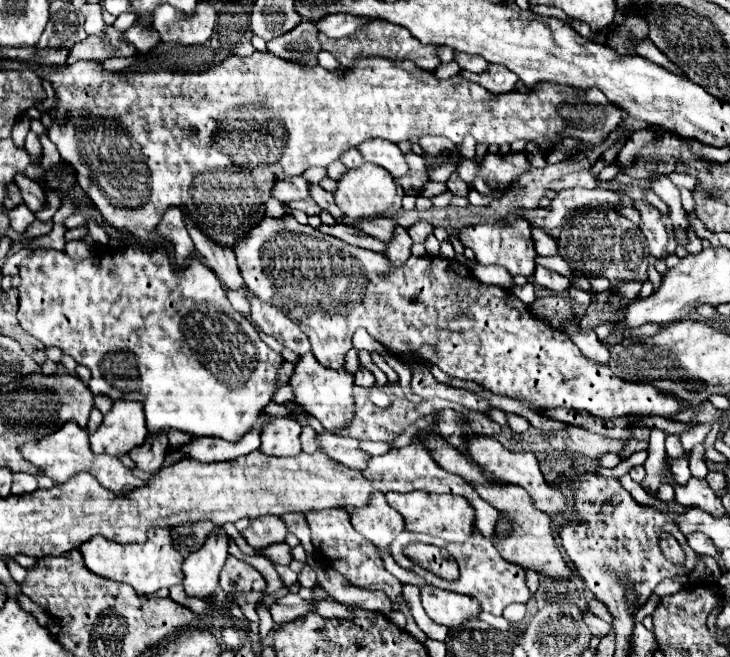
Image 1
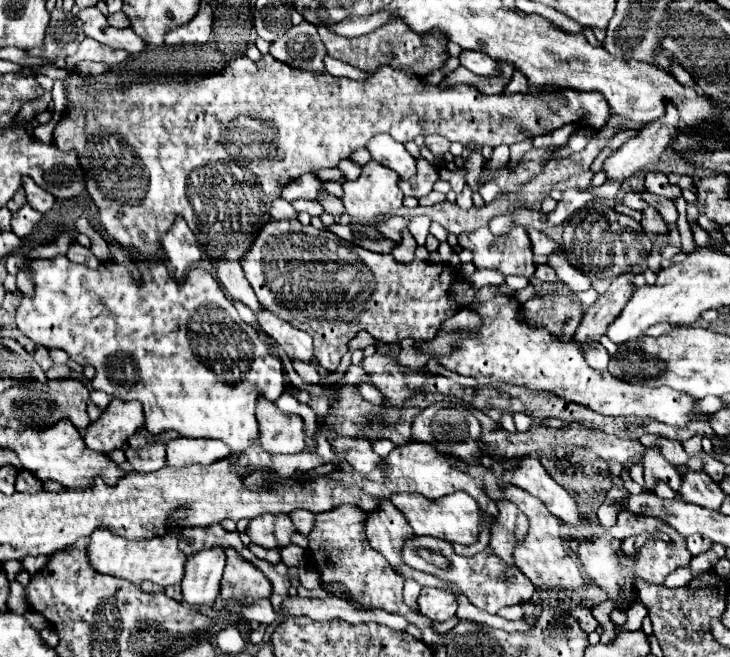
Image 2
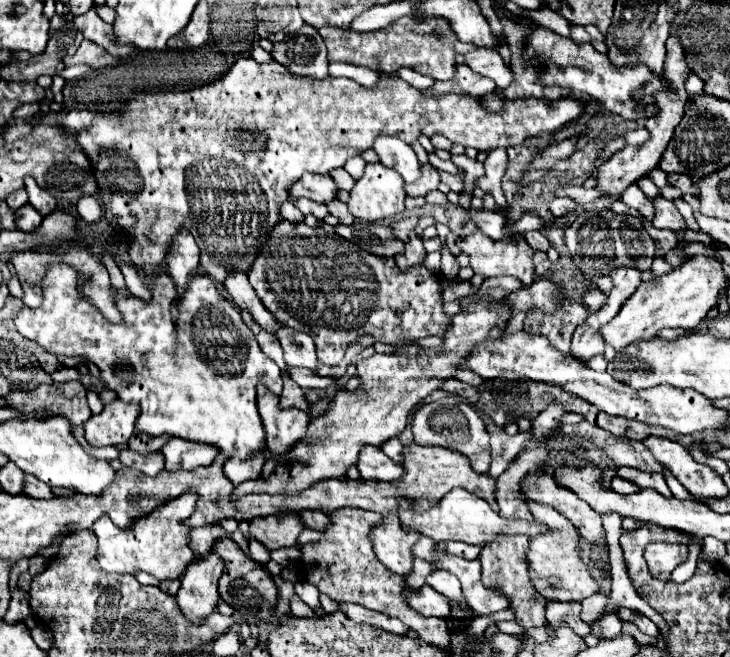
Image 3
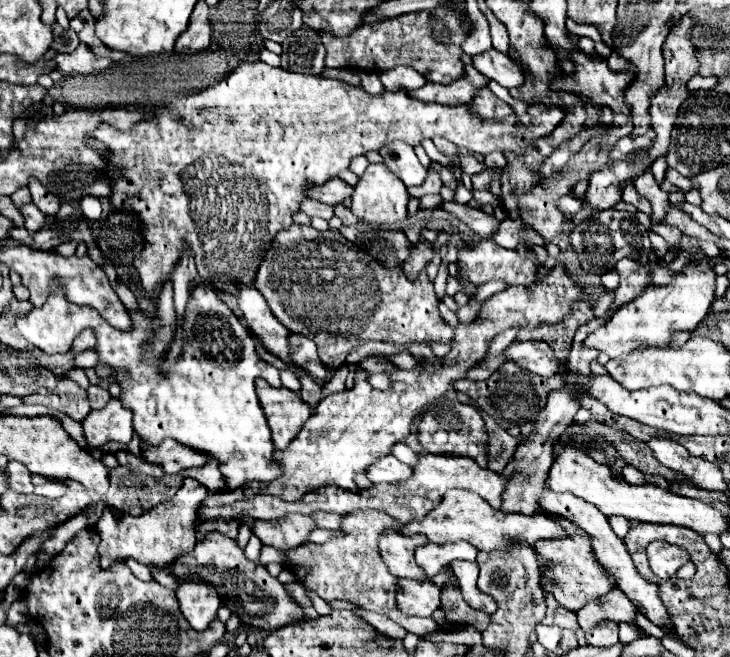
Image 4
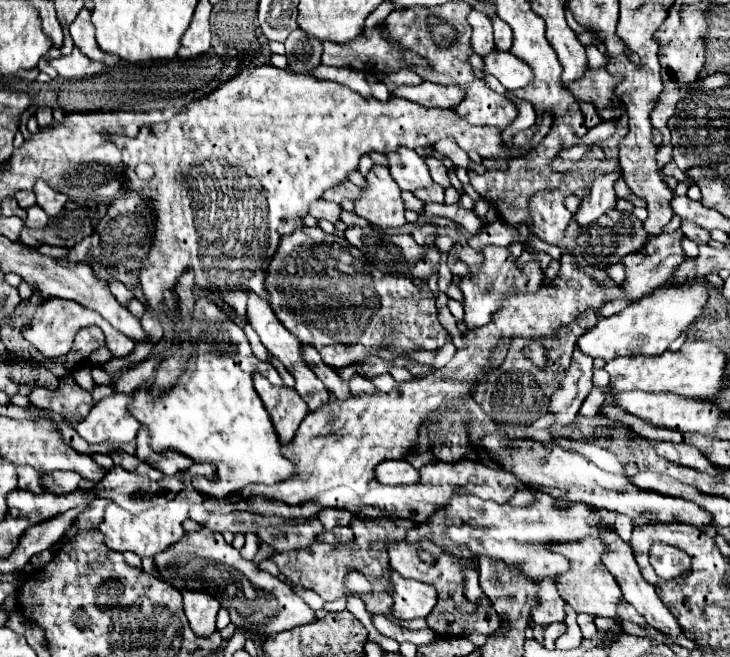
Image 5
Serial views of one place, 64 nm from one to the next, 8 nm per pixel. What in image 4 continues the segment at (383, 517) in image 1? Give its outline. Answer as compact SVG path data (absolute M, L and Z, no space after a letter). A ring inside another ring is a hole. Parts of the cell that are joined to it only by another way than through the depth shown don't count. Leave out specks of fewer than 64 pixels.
M386 532L380 538L380 554L394 576L416 578L416 580L428 578L426 572L414 560L414 550L420 544L420 540L426 540L426 538L422 534L408 538L400 532Z

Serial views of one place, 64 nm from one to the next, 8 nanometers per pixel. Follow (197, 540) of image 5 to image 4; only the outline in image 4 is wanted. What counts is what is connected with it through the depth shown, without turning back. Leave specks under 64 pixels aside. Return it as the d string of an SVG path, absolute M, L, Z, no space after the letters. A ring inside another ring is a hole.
M208 532L204 540L196 542L190 554L172 562L168 572L176 576L180 582L200 580L214 586L220 600L228 604L228 608L240 618L240 624L260 628L260 630L274 630L304 620L302 606L288 594L284 584L280 584L278 578L270 576L262 564L246 560L236 540L220 532Z

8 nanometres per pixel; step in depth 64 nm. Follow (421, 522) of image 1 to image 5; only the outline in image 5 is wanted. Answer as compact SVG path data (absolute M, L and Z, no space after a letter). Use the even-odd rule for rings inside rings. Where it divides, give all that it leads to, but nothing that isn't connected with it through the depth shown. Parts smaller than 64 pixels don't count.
M544 488L536 490L534 496L536 496L536 502L526 508L514 508L510 504L496 504L492 500L480 500L472 496L470 498L456 496L424 524L424 534L432 536L432 540L438 546L442 546L446 538L452 538L452 540L446 540L444 546L468 546L474 552L474 556L502 560L508 570L522 574L526 578L542 580L542 578L554 578L572 566L572 562L566 556L552 552L550 546L560 544L560 542L582 540L586 536L600 538L604 530L616 532L614 528L616 512L598 510L588 504L574 504L572 508L556 508L554 506L556 498ZM588 514L598 514L602 518L602 528L588 524L586 522Z

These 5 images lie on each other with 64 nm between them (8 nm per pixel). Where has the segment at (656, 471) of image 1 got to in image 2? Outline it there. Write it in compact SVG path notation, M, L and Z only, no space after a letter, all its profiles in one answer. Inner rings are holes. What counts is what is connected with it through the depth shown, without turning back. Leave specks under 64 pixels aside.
M648 450L646 458L644 458L644 480L646 480L644 488L652 490L652 484L658 478L664 480L676 492L676 496L680 496L680 490L678 490L680 488L680 476L678 476L676 468L672 464L664 462L656 450Z

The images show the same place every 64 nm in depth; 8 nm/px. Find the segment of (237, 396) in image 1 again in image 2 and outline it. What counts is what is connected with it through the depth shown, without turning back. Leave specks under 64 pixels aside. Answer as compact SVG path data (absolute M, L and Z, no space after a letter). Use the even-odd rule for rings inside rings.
M54 256L54 258L38 258L36 262L32 262L32 280L36 282L36 296L32 300L22 298L18 312L16 312L16 326L18 330L28 336L30 340L34 340L36 344L52 350L52 348L60 348L64 350L72 360L76 360L78 364L92 364L96 368L96 376L94 376L94 388L96 390L104 390L114 398L120 400L138 400L144 406L144 430L148 430L152 436L164 432L164 430L174 430L180 436L186 438L214 438L214 440L222 440L234 454L244 452L246 448L250 448L252 444L258 442L258 422L256 422L256 398L258 396L266 396L270 400L276 400L284 386L282 386L282 374L280 374L280 364L278 362L270 362L264 360L268 356L268 352L254 352L262 350L260 346L264 346L258 338L258 332L254 328L250 328L248 324L242 322L238 310L234 308L234 304L224 296L218 280L204 268L192 268L190 274L186 274L184 280L174 280L170 276L170 272L166 270L166 266L162 262L152 262L152 264L136 264L140 274L142 274L142 288L136 286L136 282L132 280L130 272L120 266L120 264L102 264L98 270L90 270L84 268L80 264L70 262L66 256ZM214 368L248 368L248 372L244 372L244 378L240 382L222 382L218 380L218 374L214 372Z

